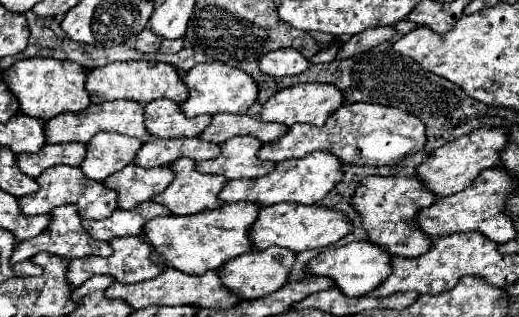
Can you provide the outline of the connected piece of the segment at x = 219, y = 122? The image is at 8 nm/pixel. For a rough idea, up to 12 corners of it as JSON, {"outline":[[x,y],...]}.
{"outline":[[215,114],[199,134],[223,144],[233,136],[275,142],[287,126],[247,114]]}

